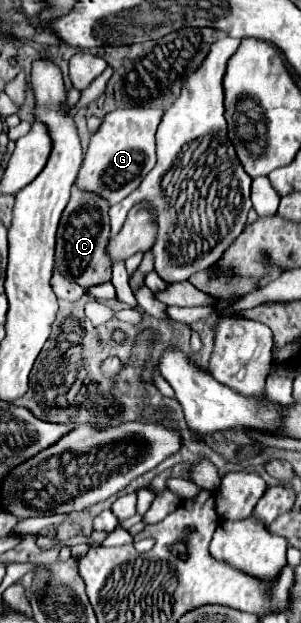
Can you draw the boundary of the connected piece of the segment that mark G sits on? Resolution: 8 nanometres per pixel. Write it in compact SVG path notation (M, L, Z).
M120 108L104 116L102 126L90 138L90 146L78 172L78 186L90 190L110 204L126 198L156 164L156 128L164 110L160 108Z

